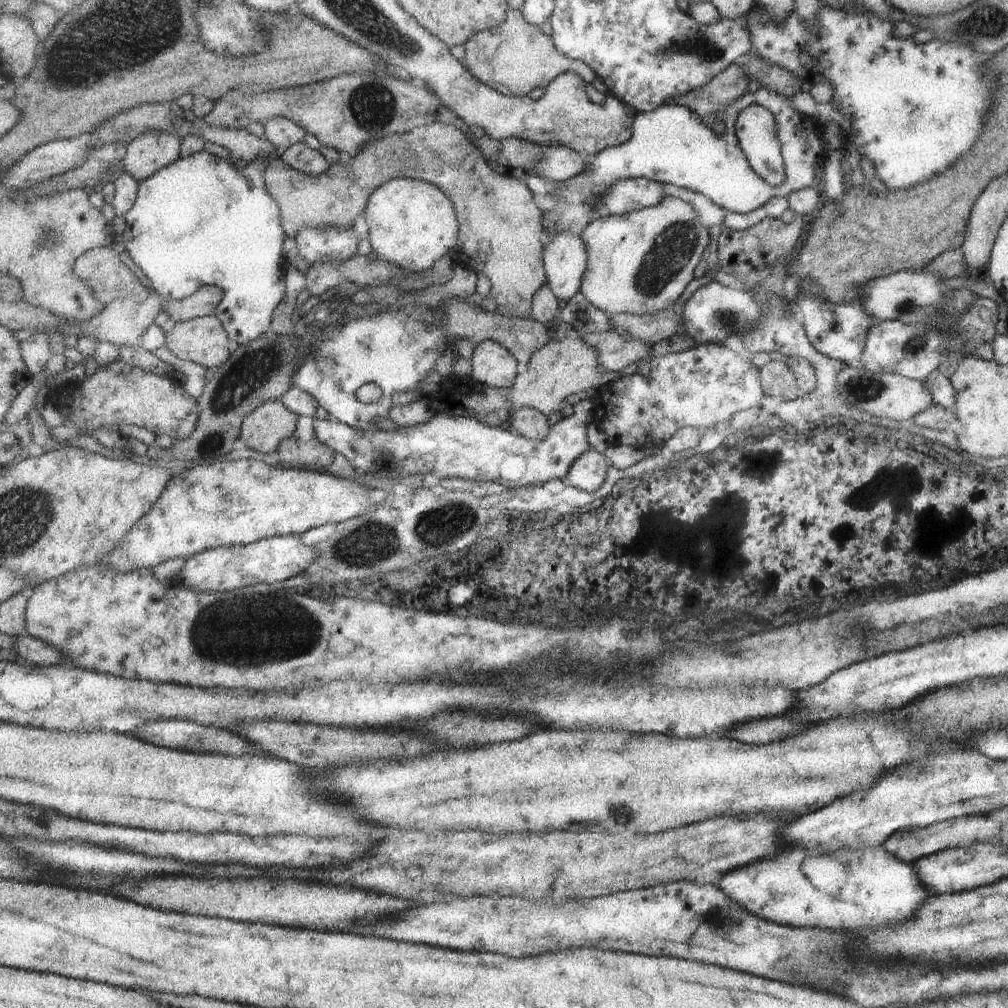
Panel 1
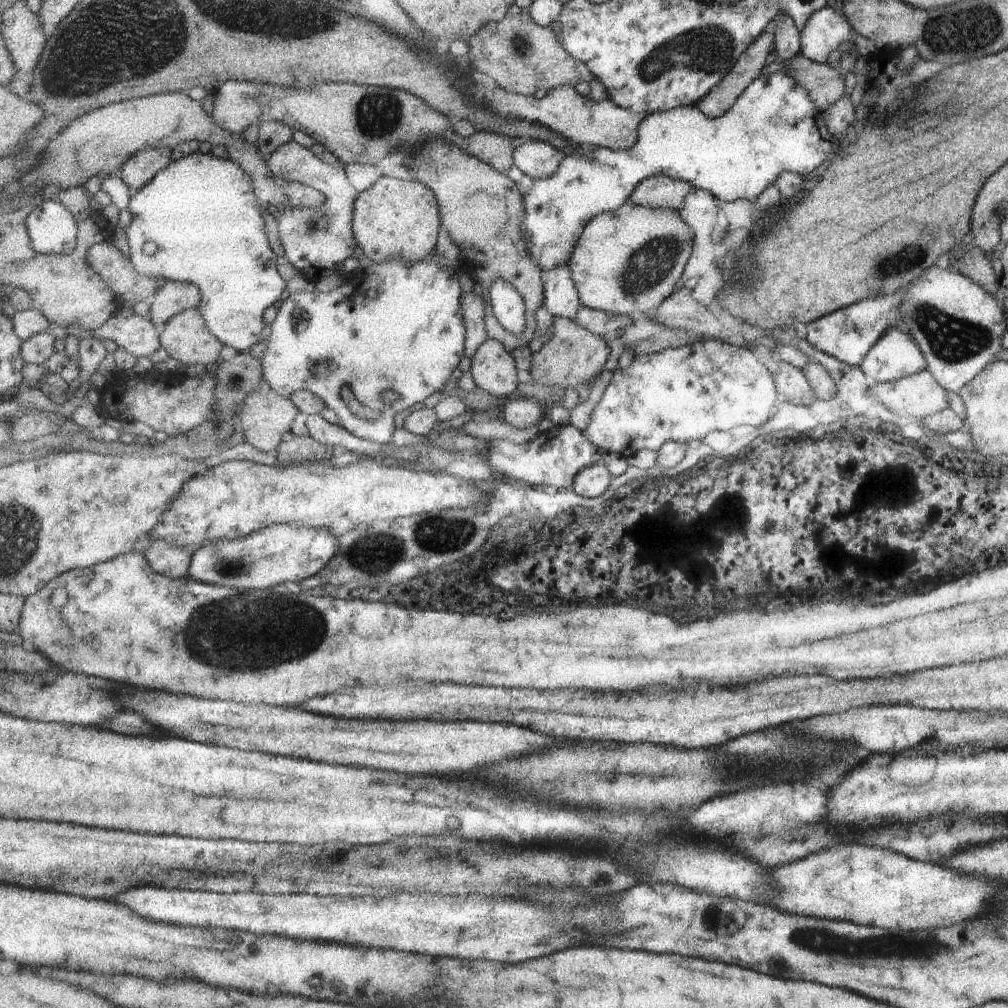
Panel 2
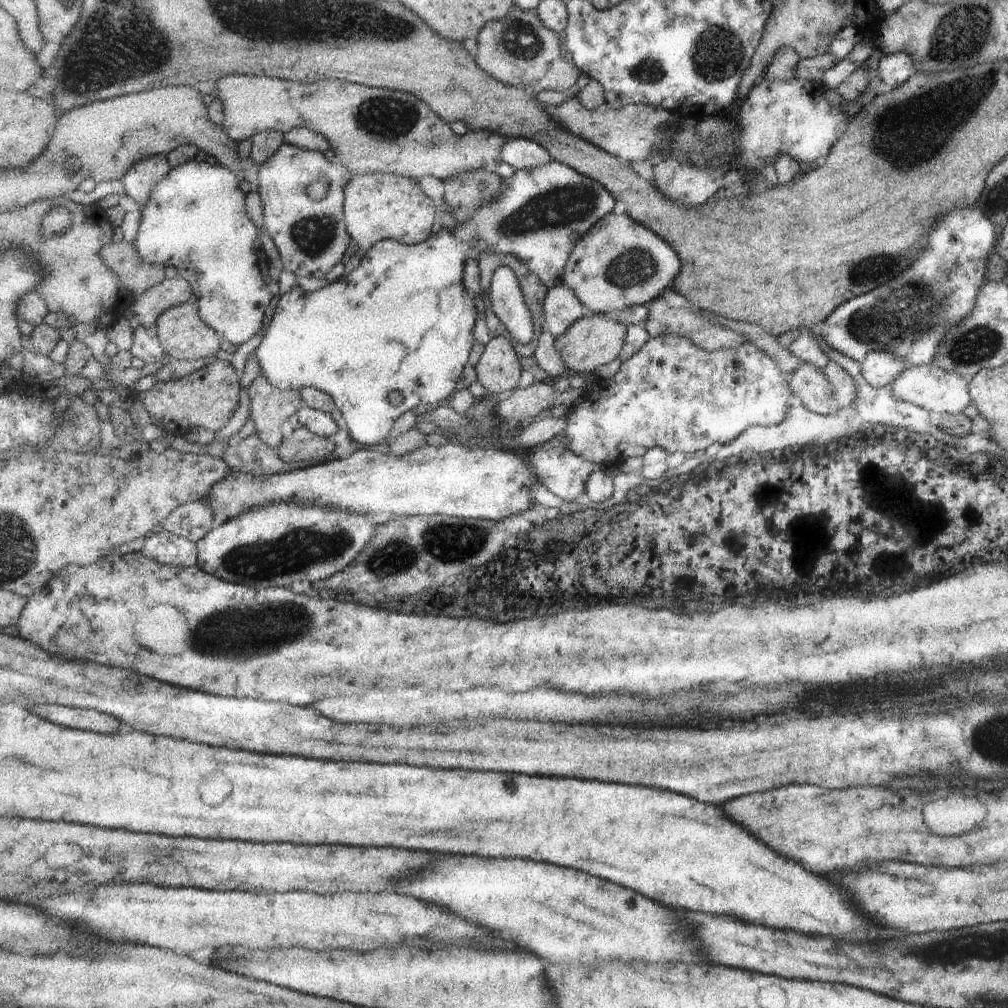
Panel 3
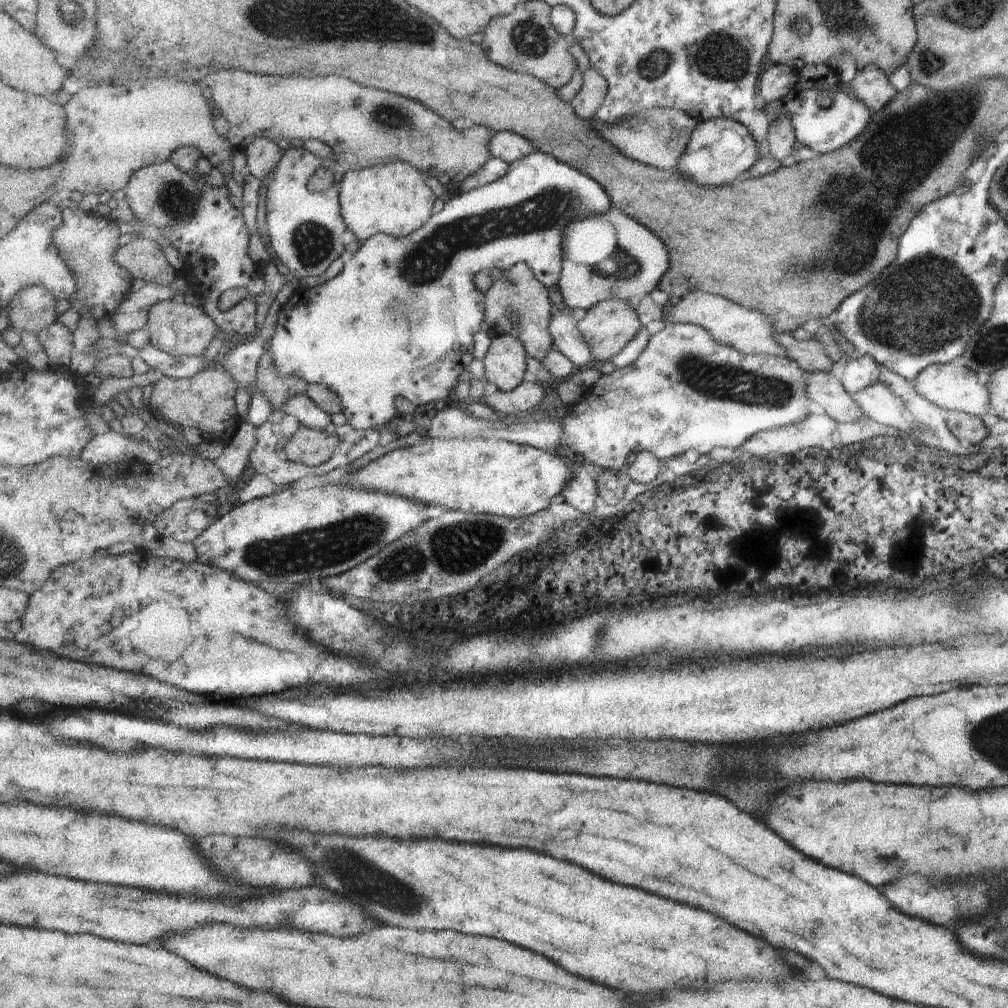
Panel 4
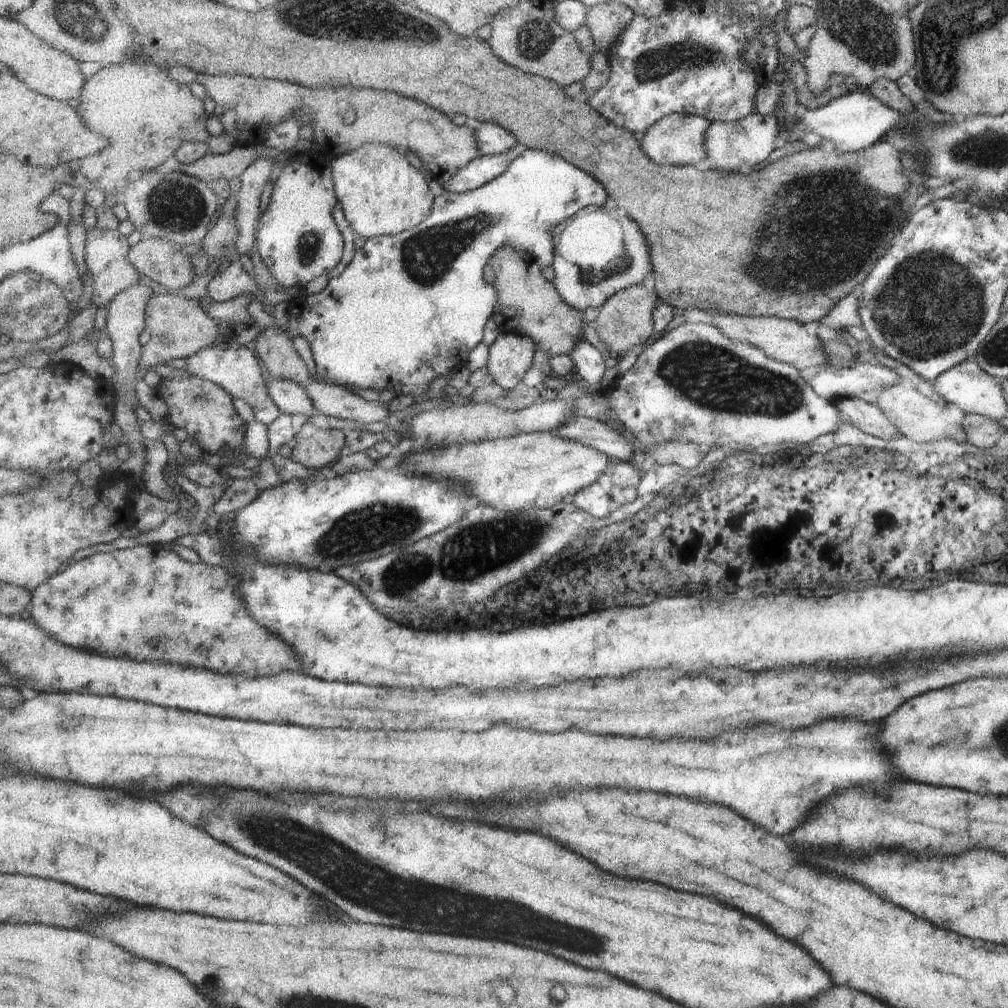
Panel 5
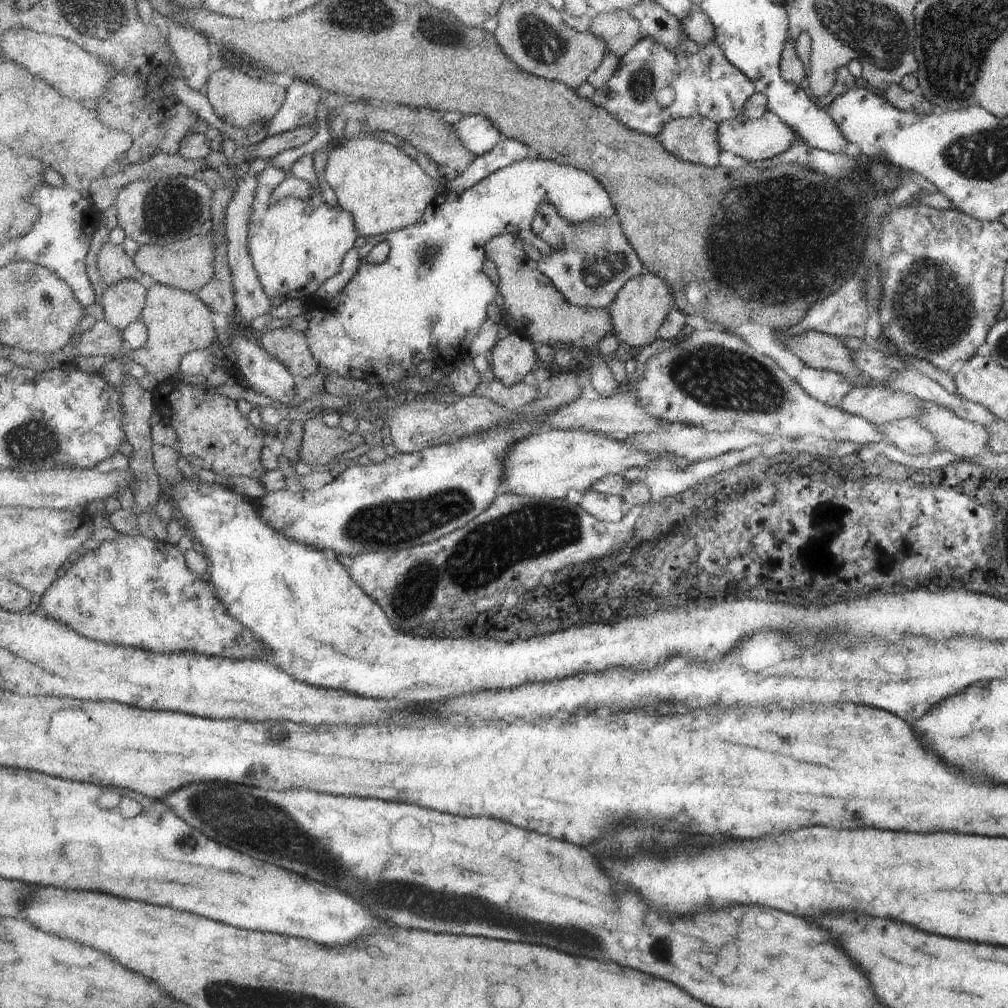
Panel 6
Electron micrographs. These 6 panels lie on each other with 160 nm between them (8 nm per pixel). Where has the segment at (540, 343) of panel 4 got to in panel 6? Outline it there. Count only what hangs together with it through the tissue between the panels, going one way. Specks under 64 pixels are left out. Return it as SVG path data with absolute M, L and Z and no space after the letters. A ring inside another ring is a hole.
M507 233L490 240L485 248L485 257L497 265L500 294L505 301L501 315L512 318L512 330L531 339L533 343L555 346L587 346L593 348L603 336L614 332L610 312L604 309L580 307L571 304L553 281L542 274L537 263L527 257L523 241L514 234Z

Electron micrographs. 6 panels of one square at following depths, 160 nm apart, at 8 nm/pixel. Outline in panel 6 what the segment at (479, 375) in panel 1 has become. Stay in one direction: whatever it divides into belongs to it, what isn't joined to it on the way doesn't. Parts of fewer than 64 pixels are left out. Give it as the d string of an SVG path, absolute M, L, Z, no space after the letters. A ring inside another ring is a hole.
M512 331L491 350L492 372L505 386L523 383L537 367L534 343L519 332Z

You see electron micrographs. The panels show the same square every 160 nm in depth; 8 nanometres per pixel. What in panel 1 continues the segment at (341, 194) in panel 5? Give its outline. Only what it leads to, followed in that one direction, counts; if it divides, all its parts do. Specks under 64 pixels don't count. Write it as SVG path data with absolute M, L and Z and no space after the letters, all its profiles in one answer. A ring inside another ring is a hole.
M402 177L391 179L369 197L364 212L369 226L369 242L378 258L403 267L409 272L429 271L447 252L454 252L458 246L460 224L454 202L438 187L421 179Z

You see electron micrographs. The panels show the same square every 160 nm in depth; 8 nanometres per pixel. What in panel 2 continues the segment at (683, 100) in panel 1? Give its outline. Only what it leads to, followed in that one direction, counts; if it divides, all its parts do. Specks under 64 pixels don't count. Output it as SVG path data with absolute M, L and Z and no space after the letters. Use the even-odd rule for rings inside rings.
M768 28L739 56L723 82L697 104L698 110L711 119L726 115L738 97L758 78L771 44L774 44L774 37Z

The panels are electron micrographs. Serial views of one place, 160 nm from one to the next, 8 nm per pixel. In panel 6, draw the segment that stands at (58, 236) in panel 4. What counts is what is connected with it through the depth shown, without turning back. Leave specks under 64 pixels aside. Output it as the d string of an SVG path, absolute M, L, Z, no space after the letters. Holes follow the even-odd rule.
M110 241L100 248L97 266L107 287L121 281L138 281L143 278L143 272L137 268L133 257L125 252L121 244L113 244Z

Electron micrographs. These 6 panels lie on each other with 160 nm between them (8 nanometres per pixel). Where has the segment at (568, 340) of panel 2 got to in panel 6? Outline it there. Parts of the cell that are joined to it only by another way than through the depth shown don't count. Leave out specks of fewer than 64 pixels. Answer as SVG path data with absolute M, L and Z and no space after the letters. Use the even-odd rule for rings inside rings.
M645 270L625 283L609 307L608 311L614 324L613 334L619 344L627 344L631 351L653 344L659 338L659 329L673 308L674 294L670 286L660 276Z

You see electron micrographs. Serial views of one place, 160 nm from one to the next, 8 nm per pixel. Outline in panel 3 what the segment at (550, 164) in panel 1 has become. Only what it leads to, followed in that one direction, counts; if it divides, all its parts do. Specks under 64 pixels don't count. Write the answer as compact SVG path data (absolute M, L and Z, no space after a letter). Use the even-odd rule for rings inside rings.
M527 138L509 139L503 147L502 160L516 171L538 169L552 161L550 152L538 142Z

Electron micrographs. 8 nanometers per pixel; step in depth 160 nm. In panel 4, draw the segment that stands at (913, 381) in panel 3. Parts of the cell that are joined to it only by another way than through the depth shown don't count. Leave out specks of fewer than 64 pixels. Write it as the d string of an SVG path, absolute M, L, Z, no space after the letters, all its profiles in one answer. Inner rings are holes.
M941 364L937 366L929 366L915 376L915 382L912 382L915 392L919 396L923 396L930 404L937 406L939 409L946 411L960 411L975 417L990 413L990 392L987 392L984 384L980 384L979 375L963 368L957 364Z

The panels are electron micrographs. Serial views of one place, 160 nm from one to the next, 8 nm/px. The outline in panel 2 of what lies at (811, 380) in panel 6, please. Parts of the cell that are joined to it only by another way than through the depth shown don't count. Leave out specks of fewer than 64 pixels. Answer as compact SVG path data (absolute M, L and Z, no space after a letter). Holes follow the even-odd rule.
M889 328L881 334L881 338L875 342L872 348L869 348L863 358L863 362L858 367L868 382L881 384L900 380L905 376L916 374L926 369L926 363L923 362L921 352L916 348L916 344L902 330Z

